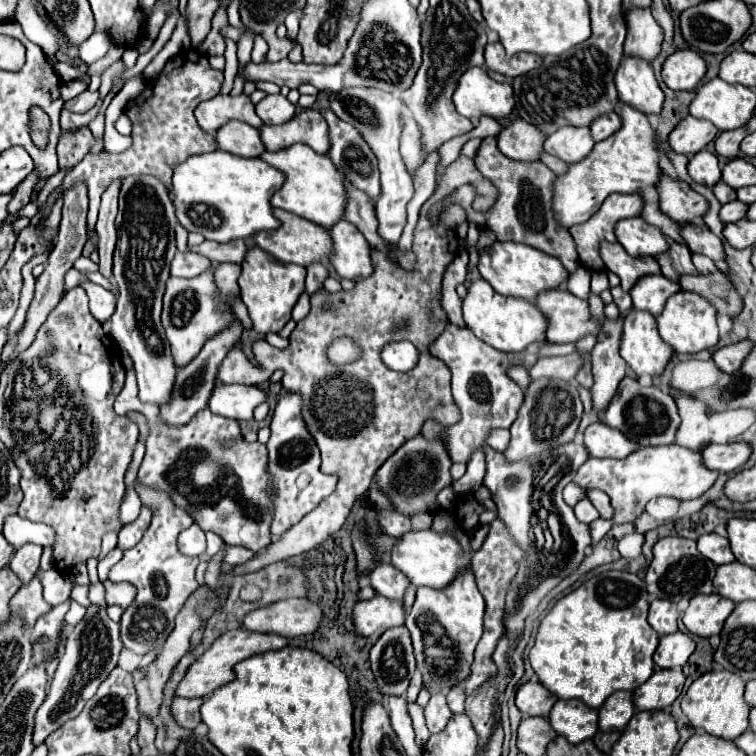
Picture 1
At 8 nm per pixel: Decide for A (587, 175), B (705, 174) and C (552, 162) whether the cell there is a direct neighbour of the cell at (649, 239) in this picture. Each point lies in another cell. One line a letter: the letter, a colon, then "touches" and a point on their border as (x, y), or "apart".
A: apart
B: apart
C: apart

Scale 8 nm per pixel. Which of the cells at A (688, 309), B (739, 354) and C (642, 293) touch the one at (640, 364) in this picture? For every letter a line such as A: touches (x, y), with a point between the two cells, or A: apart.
A: touches (661, 336)
B: apart
C: touches (645, 311)

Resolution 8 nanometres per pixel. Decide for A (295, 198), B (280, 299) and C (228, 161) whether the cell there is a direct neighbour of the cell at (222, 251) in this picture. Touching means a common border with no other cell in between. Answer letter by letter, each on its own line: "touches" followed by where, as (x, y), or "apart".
A: apart
B: touches (245, 253)
C: touches (228, 241)

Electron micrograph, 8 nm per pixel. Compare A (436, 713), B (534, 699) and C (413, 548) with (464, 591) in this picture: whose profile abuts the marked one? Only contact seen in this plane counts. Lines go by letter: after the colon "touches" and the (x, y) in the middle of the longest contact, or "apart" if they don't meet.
A: touches (439, 692)
B: apart
C: touches (444, 587)

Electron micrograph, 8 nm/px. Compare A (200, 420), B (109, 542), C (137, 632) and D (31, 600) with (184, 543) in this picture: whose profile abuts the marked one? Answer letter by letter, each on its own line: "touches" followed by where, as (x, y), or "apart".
A: touches (199, 526)
B: apart
C: touches (177, 544)
D: apart

